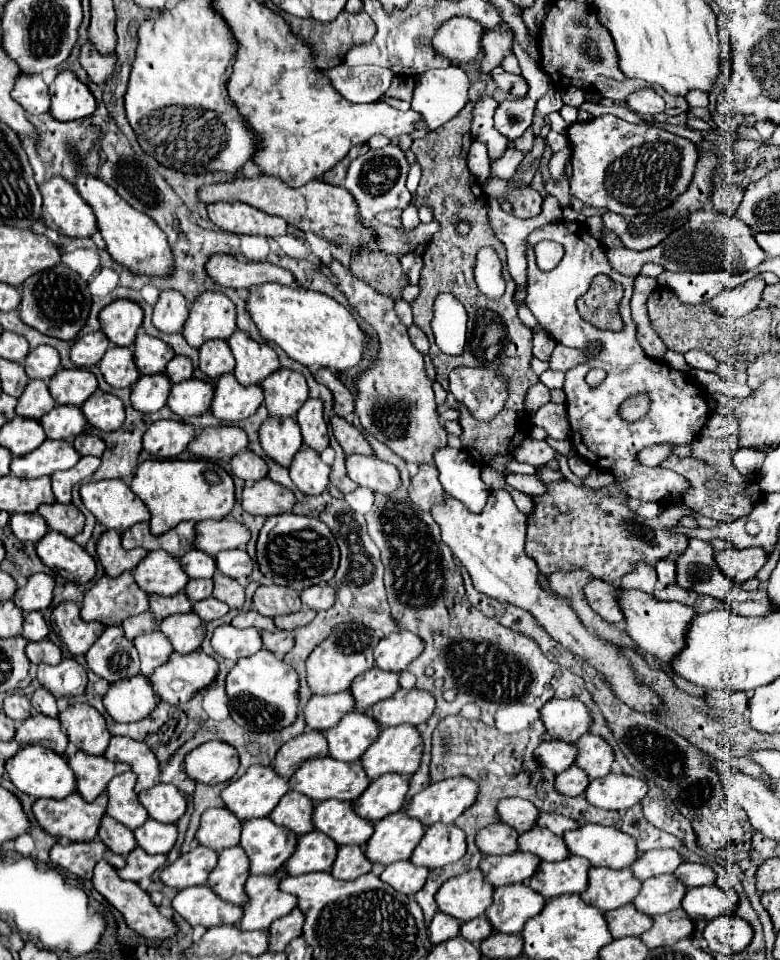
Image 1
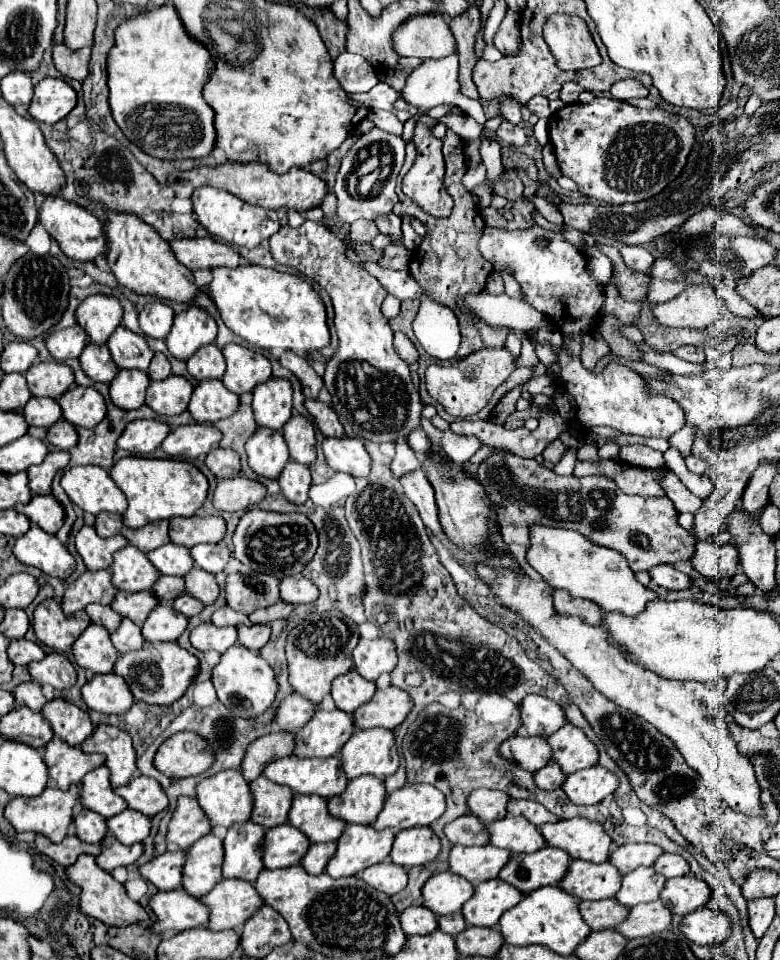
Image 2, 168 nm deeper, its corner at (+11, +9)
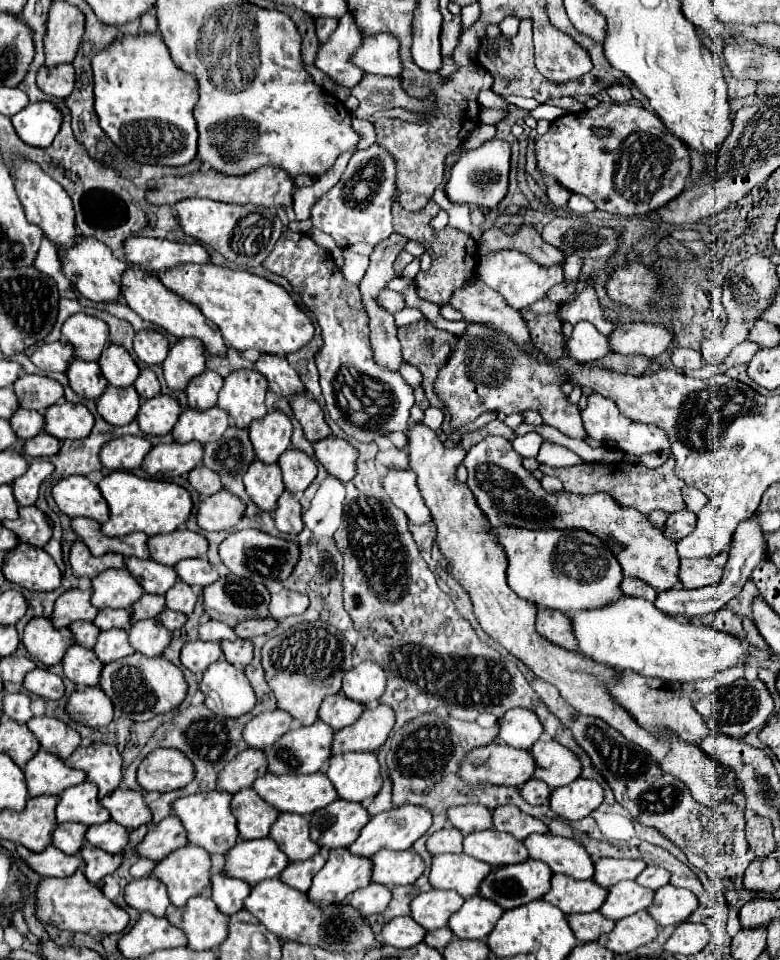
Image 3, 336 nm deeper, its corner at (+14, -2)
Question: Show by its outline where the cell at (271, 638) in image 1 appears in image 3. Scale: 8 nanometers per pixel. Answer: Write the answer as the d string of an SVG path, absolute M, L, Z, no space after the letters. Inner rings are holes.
M236 639L236 641L220 641L222 653L226 661L234 663L236 667L244 667L254 657L254 643L248 639Z

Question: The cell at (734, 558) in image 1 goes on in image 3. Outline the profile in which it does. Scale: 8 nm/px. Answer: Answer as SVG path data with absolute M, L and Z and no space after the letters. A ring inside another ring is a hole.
M680 559L680 581L686 589L700 589L706 585L720 583L722 567L714 565L712 559Z

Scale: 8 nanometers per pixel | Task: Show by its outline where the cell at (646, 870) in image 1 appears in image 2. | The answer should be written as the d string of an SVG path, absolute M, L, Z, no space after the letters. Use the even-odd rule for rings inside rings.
M623 844L609 854L609 862L621 872L627 874L637 866L651 866L663 850L655 844Z

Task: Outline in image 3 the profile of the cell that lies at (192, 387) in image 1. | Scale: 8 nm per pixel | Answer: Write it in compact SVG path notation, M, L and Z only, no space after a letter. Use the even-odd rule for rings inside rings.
M156 395L140 405L138 425L148 435L166 435L180 415L180 403L170 395Z

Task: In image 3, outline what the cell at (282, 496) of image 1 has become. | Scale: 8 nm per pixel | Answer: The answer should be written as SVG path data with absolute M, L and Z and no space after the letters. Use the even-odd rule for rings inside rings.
M220 491L206 497L198 507L198 525L204 531L222 531L234 529L236 523L244 517L246 503L236 499L230 491Z

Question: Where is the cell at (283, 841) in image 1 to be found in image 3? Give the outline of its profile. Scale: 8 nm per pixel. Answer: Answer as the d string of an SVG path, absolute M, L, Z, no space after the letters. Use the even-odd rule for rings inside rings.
M212 875L212 899L218 909L226 915L232 915L244 907L244 899L250 893L250 885L242 879L228 879L226 875Z

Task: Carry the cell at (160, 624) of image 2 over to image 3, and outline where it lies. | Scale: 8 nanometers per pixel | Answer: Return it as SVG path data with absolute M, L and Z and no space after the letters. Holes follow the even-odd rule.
M156 619L136 621L130 627L130 643L142 655L156 657L162 655L164 649L172 643L172 631L164 629L162 623L156 623Z

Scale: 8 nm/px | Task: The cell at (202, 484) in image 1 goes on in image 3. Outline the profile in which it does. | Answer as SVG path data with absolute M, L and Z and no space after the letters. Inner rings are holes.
M114 471L106 475L98 487L110 505L110 519L102 525L108 537L124 537L132 531L142 531L150 537L156 533L172 533L192 515L190 491L170 481L142 479L126 471Z

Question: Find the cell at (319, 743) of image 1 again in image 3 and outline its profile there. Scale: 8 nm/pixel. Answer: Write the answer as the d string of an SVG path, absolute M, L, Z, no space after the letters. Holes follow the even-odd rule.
M246 749L240 755L236 755L234 761L230 761L224 771L220 771L218 787L222 787L228 793L236 793L244 787L252 787L254 779L268 773L268 761L264 751Z

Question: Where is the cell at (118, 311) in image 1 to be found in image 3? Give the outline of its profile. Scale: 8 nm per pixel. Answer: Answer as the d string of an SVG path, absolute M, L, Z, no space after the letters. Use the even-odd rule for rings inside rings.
M76 313L64 323L62 337L74 345L76 359L98 361L104 345L108 343L108 325L98 317Z

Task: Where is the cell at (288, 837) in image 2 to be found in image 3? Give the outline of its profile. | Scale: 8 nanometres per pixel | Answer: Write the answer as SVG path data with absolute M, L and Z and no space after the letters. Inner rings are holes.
M270 837L240 841L226 853L224 873L230 877L244 879L250 885L256 885L264 879L280 877L288 867L288 857Z

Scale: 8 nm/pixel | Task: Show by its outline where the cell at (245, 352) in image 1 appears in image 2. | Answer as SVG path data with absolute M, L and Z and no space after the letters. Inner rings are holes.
M229 344L223 348L223 356L227 360L223 384L231 392L241 396L245 392L253 392L257 384L271 380L271 362L263 354L255 354L255 350Z

